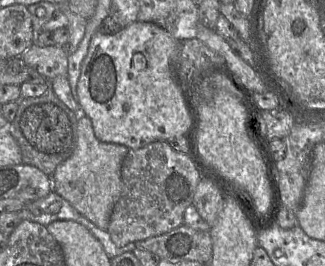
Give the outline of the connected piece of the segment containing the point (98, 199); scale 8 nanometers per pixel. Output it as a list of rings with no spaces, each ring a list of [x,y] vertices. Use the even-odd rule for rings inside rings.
[[[88,116],[78,119],[77,133],[78,142],[73,154],[56,167],[51,176],[53,191],[99,229],[107,231],[112,210],[121,196],[122,163],[129,149],[124,145],[99,141]]]

